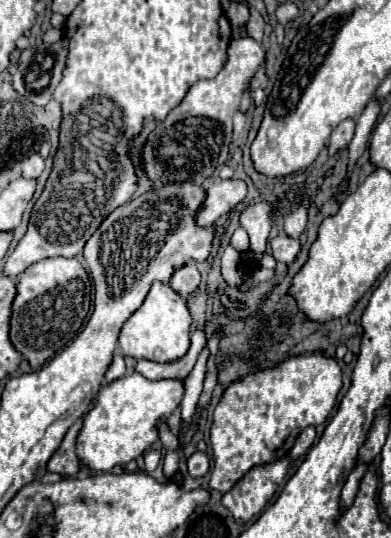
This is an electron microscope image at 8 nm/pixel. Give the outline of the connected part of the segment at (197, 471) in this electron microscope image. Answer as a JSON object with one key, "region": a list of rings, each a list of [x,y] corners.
{"region":[[[196,451],[190,459],[188,459],[188,473],[192,477],[204,477],[210,469],[210,461],[208,461],[208,455],[206,453],[200,453]]]}

